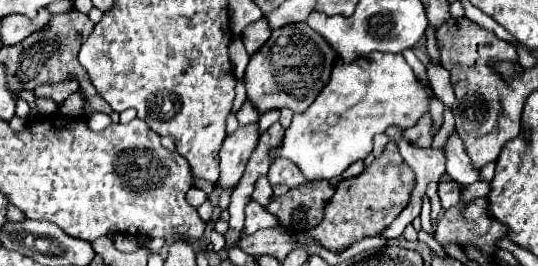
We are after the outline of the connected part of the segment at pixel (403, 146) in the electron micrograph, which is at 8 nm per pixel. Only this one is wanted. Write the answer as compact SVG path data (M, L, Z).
M387 127L385 135L397 143L399 153L403 157L403 161L415 171L415 187L411 191L411 199L409 205L401 211L401 215L395 219L395 223L391 223L391 227L383 229L381 233L389 239L395 239L403 233L405 225L411 223L423 205L423 197L427 191L429 183L441 183L445 171L445 147L433 149L433 147L419 147L411 141L407 141L403 137L403 129L401 127Z

